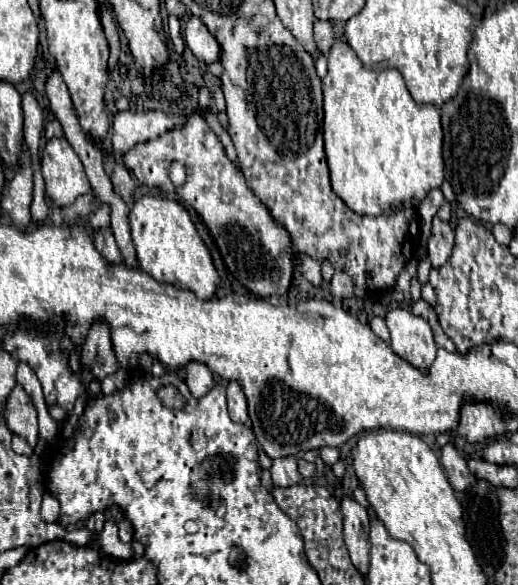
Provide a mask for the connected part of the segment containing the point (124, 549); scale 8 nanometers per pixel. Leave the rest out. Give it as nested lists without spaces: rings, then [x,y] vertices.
[[[107,520],[103,526],[103,552],[107,552],[113,558],[119,558],[119,560],[129,560],[133,556],[131,544],[125,544],[119,540],[115,520]]]

